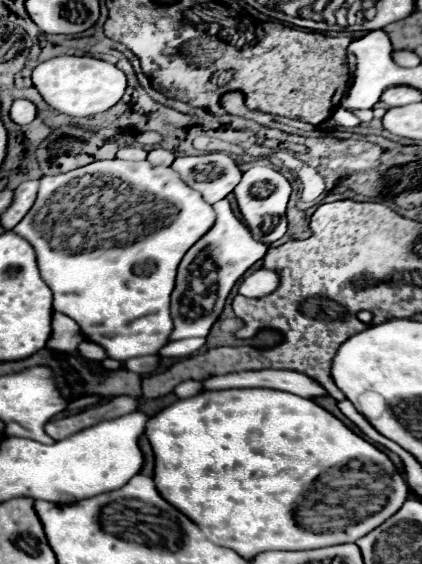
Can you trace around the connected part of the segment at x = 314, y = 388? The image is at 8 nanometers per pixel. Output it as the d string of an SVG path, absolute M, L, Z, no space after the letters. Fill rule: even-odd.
M254 370L254 372L232 372L226 376L212 376L204 380L204 390L224 390L224 388L272 388L284 390L308 400L318 396L328 396L316 380L294 370Z

